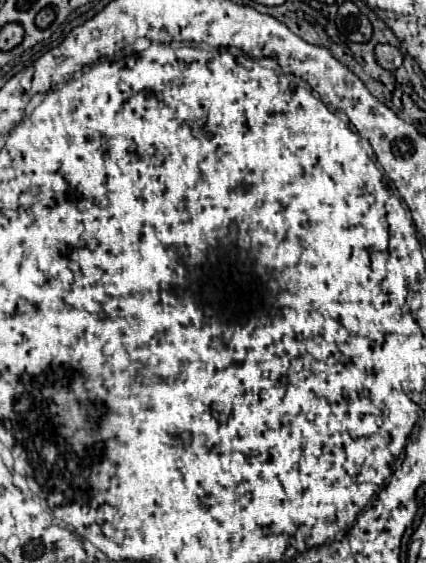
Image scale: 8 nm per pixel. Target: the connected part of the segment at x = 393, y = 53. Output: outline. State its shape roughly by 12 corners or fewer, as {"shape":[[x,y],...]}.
{"shape":[[377,45],[375,57],[383,69],[399,69],[403,55],[393,45]]}

